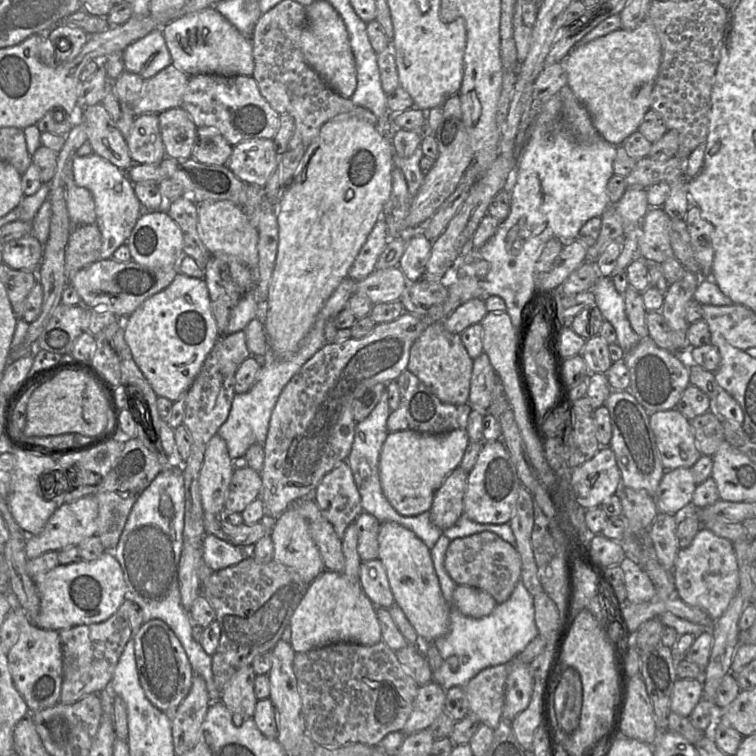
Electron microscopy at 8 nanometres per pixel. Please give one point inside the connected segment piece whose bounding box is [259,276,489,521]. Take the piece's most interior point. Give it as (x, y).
(311, 430)

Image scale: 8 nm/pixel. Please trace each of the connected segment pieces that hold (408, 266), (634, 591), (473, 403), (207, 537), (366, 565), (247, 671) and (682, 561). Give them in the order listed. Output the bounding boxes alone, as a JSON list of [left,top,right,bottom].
[[398,231,432,282],[619,557,656,604],[468,353,497,414],[202,534,247,571],[360,559,395,609],[221,664,258,718],[673,528,739,621]]

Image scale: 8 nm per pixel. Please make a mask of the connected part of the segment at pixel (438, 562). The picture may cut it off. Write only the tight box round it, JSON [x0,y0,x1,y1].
[430,534,539,691]

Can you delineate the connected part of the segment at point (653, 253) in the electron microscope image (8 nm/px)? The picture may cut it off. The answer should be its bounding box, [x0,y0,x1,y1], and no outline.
[639,207,674,264]

